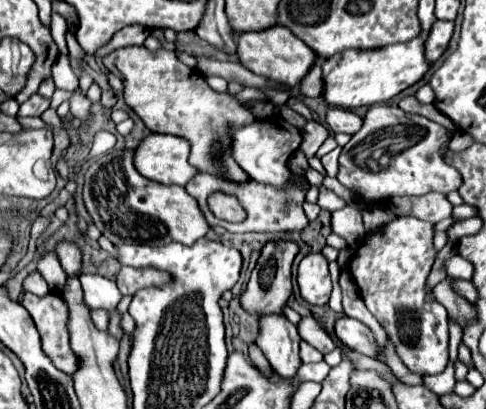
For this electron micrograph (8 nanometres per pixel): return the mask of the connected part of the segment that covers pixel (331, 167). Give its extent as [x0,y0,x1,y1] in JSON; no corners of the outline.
[321,147,341,177]

